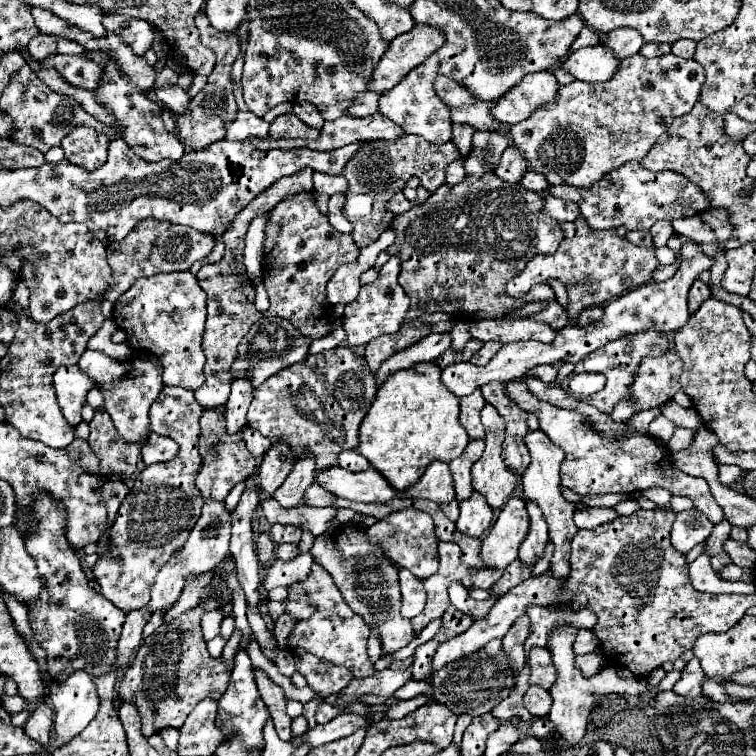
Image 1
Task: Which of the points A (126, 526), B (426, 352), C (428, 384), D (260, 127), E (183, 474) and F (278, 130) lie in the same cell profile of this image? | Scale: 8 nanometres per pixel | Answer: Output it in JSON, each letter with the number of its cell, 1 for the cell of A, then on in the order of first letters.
{"A":1,"B":2,"C":3,"D":4,"E":1,"F":5}

